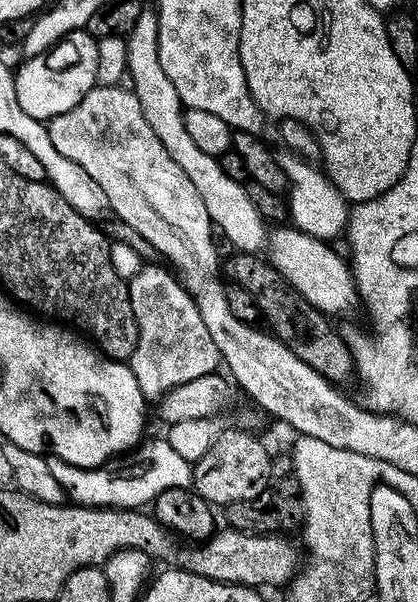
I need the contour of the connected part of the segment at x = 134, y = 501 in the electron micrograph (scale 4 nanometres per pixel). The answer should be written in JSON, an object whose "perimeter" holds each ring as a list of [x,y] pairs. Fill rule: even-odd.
{"perimeter":[[[165,437],[143,441],[125,459],[123,466],[107,464],[95,466],[93,470],[85,470],[80,466],[73,466],[68,462],[61,462],[59,458],[49,459],[50,472],[59,487],[70,490],[75,503],[88,506],[104,507],[117,506],[119,510],[132,510],[146,508],[153,503],[160,492],[168,492],[168,488],[180,488],[190,486],[192,482],[192,463]],[[131,457],[131,458],[130,458]],[[130,458],[130,459],[129,459]]]}

